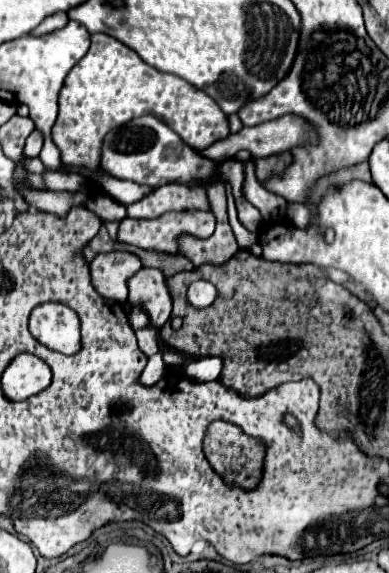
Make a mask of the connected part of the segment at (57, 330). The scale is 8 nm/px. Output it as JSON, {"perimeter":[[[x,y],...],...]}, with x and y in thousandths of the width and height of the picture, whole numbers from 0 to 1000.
{"perimeter":[[[111,529],[80,543],[80,585],[136,613],[193,620],[203,613],[203,553],[172,532]]]}

